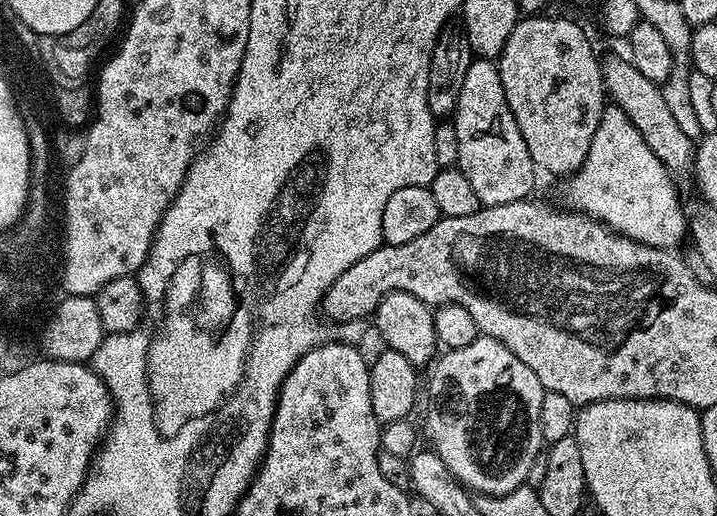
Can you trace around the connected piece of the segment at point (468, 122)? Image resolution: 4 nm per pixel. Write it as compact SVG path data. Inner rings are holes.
M476 58L469 63L466 79L462 81L462 94L458 94L458 106L454 113L454 123L458 134L458 167L470 178L474 194L478 194L481 205L502 206L506 202L518 202L533 195L538 169L526 150L526 138L518 130L518 122L506 102L506 90L502 90L500 69L491 59Z

